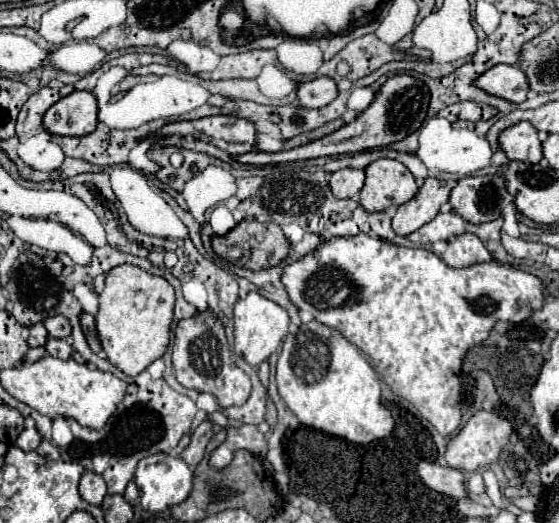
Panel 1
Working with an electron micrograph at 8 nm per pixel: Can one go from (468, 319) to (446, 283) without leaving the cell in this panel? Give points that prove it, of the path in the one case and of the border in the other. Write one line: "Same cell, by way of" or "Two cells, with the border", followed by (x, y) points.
Same cell, by way of (468, 317), (455, 302)

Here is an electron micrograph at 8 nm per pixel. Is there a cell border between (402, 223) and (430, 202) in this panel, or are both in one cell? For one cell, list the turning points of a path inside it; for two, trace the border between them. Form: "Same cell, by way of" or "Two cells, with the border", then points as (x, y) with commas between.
Same cell, by way of (415, 215)

